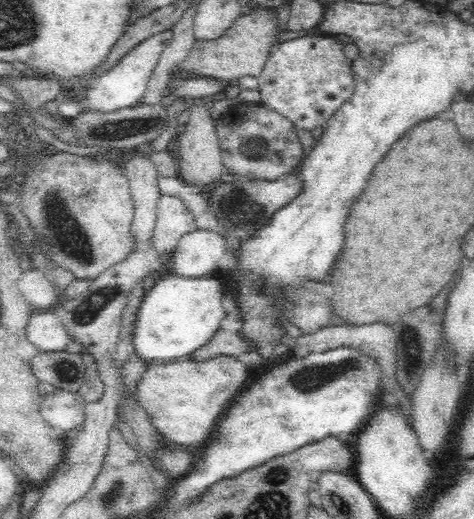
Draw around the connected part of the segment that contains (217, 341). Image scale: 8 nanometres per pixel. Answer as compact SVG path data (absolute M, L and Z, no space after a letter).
M232 313L232 315L224 315L222 317L222 323L220 323L220 329L212 335L212 339L204 345L204 347L198 347L194 353L190 353L190 359L192 361L210 361L214 357L234 357L238 361L242 361L244 365L250 365L252 367L252 355L254 353L254 347L250 341L244 341L240 337L240 313Z

